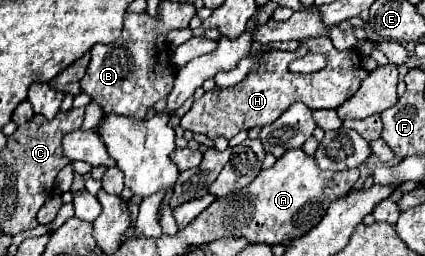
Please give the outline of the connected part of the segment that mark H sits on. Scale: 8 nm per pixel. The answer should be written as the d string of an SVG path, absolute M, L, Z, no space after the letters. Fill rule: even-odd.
M314 36L308 40L302 40L302 48L294 52L270 52L260 68L252 70L242 82L230 88L214 88L206 92L200 100L194 102L188 114L182 116L180 126L184 130L192 130L194 134L204 134L210 140L216 140L218 136L224 136L230 140L240 130L250 130L254 126L266 126L272 124L276 118L282 116L282 112L294 104L304 102L310 110L320 108L338 108L344 104L356 90L360 88L362 78L366 78L368 72L360 66L360 56L356 50L336 50L332 40L328 36ZM322 42L328 42L328 48L324 48ZM308 52L318 52L328 56L328 66L314 74L292 74L288 70L288 64L300 56L306 56Z

